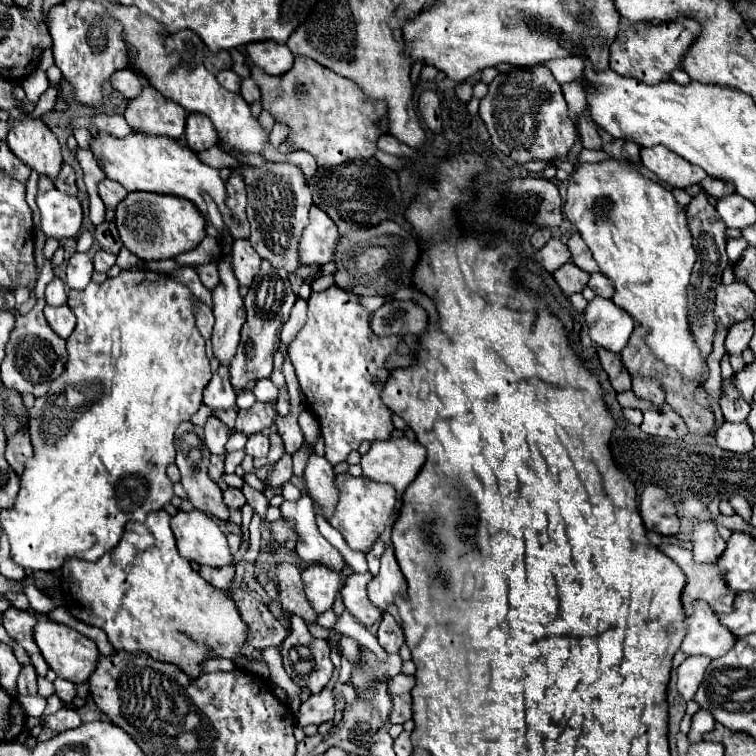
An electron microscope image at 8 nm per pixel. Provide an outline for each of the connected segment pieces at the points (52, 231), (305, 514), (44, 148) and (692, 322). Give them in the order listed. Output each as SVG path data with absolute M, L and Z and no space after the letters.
M51 189L37 195L37 205L41 211L41 229L47 237L67 239L79 233L83 211L77 197Z
M303 493L299 501L283 501L281 513L285 519L291 519L297 529L297 555L301 561L311 565L323 565L331 571L341 571L345 561L341 553L319 533L313 513L313 499Z
M41 119L15 121L7 135L7 145L31 171L49 177L55 177L61 171L61 147L57 137Z
M699 193L693 197L693 201L687 207L687 219L689 219L689 229L693 233L693 247L697 251L697 261L691 273L691 283L687 289L687 307L689 307L689 329L691 335L701 351L703 361L707 361L707 357L711 355L711 345L713 345L713 337L715 337L715 317L713 317L713 309L715 309L715 289L721 283L721 275L725 271L725 267L729 265L729 257L725 253L725 221L719 217L717 209L707 201L705 193Z

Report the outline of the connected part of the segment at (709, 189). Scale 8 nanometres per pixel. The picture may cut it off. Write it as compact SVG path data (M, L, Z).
M705 177L701 187L705 189L707 195L713 195L717 199L721 199L723 195L729 195L731 191L735 191L735 185L731 185L729 181L721 181L721 179L711 179L711 177Z

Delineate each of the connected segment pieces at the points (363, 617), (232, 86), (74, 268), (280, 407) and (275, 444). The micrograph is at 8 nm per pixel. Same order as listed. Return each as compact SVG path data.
M369 571L367 573L355 573L347 579L345 587L341 589L341 597L343 597L347 611L365 627L373 627L383 615L383 611L379 607L375 607L367 597L367 581L371 577L373 575Z
M225 69L217 75L217 81L219 85L223 85L227 91L233 91L233 93L239 93L239 87L241 87L241 79L233 75L231 69Z
M73 253L67 263L67 285L71 289L83 289L91 281L93 263L87 253Z
M283 385L279 389L279 399L277 399L277 413L279 415L287 415L289 413L289 393L287 393L287 385Z
M271 433L269 435L269 441L271 441L271 449L269 449L269 455L263 457L263 459L257 459L255 461L255 469L259 469L261 465L273 465L281 455L283 455L283 441L277 433Z

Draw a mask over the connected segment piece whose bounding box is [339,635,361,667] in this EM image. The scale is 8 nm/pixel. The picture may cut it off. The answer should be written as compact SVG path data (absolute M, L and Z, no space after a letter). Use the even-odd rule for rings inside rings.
M341 637L341 641L339 641L339 647L343 649L343 653L345 653L345 657L351 661L351 665L353 667L357 667L359 665L359 643L355 641L355 639L351 639L351 637Z

